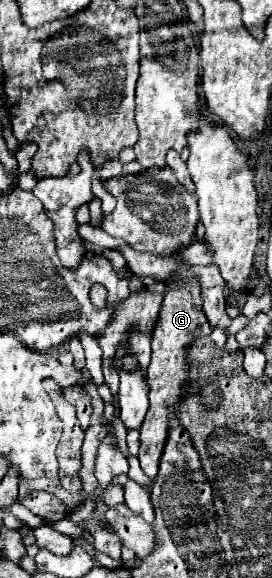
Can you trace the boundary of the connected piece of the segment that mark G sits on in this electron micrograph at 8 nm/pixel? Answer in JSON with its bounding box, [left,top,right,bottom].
[138,280,212,480]

